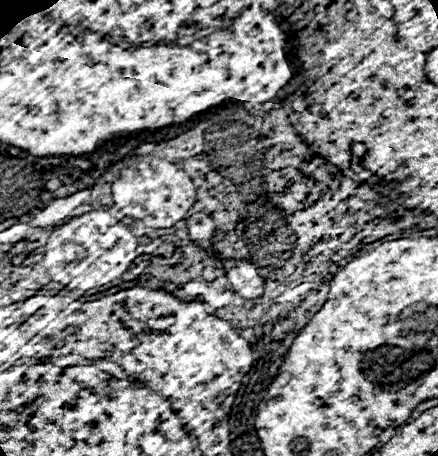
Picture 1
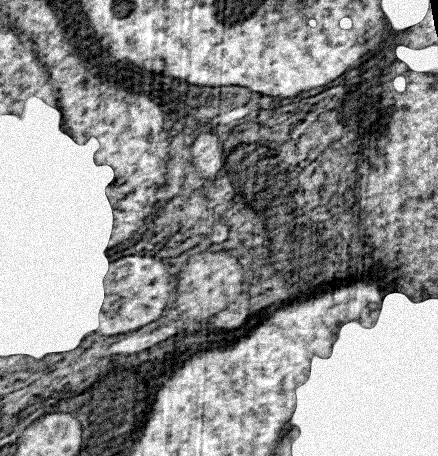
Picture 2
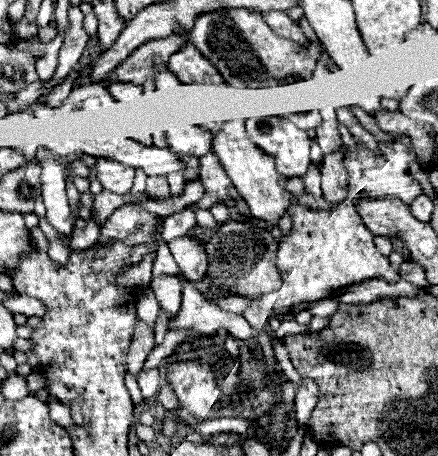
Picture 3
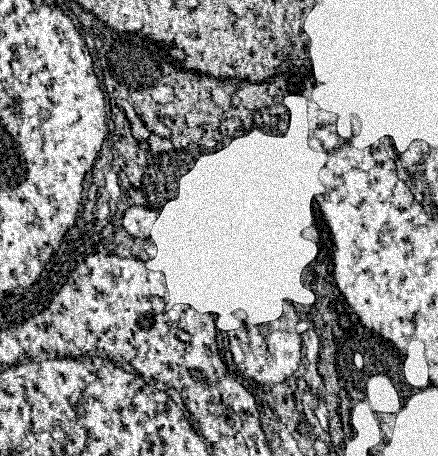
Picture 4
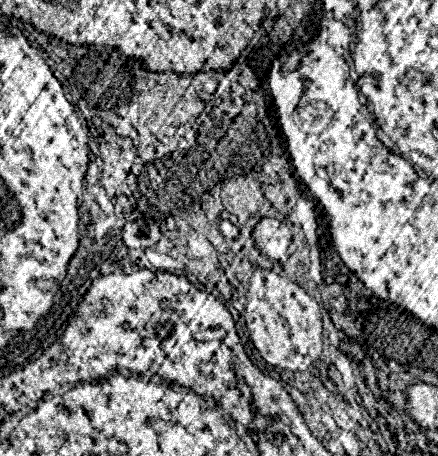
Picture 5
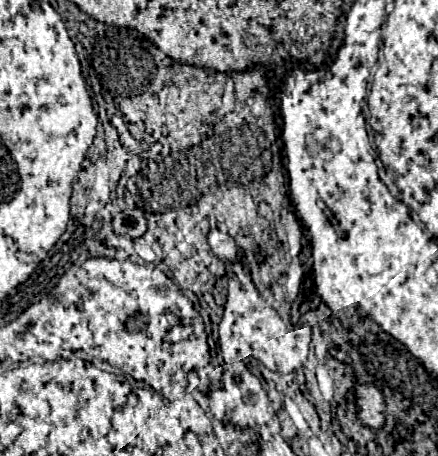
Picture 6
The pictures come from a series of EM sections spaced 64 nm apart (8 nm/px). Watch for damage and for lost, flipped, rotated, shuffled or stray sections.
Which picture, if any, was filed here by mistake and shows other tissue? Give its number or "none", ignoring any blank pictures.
3

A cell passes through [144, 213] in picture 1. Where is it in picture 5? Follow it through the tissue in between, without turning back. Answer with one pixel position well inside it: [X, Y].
[273, 238]

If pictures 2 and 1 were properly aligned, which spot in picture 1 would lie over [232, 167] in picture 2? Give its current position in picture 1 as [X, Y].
[258, 257]

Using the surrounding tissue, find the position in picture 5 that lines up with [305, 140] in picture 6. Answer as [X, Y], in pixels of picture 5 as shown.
[296, 115]

